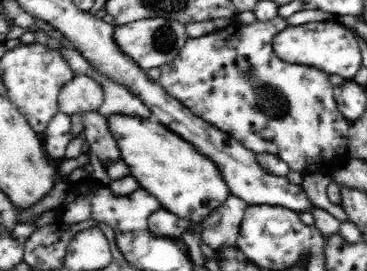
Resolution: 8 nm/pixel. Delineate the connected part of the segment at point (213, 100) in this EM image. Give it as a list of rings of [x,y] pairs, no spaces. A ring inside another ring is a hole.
[[[276,16],[272,21],[256,21],[248,26],[239,23],[232,23],[223,30],[217,30],[211,35],[200,37],[199,39],[190,38],[184,45],[184,48],[178,53],[178,56],[170,63],[162,66],[159,83],[164,86],[169,95],[173,95],[198,115],[200,118],[206,120],[214,127],[226,132],[228,135],[236,138],[244,147],[256,152],[260,156],[274,154],[283,159],[289,166],[292,172],[300,172],[303,175],[322,175],[326,180],[330,179],[332,175],[340,168],[342,168],[348,161],[349,157],[349,137],[348,131],[351,127],[351,122],[346,119],[338,110],[338,105],[335,99],[335,86],[330,82],[330,74],[309,66],[300,66],[298,63],[289,63],[280,59],[275,53],[273,42],[275,38],[282,32],[289,24],[285,18]]]

